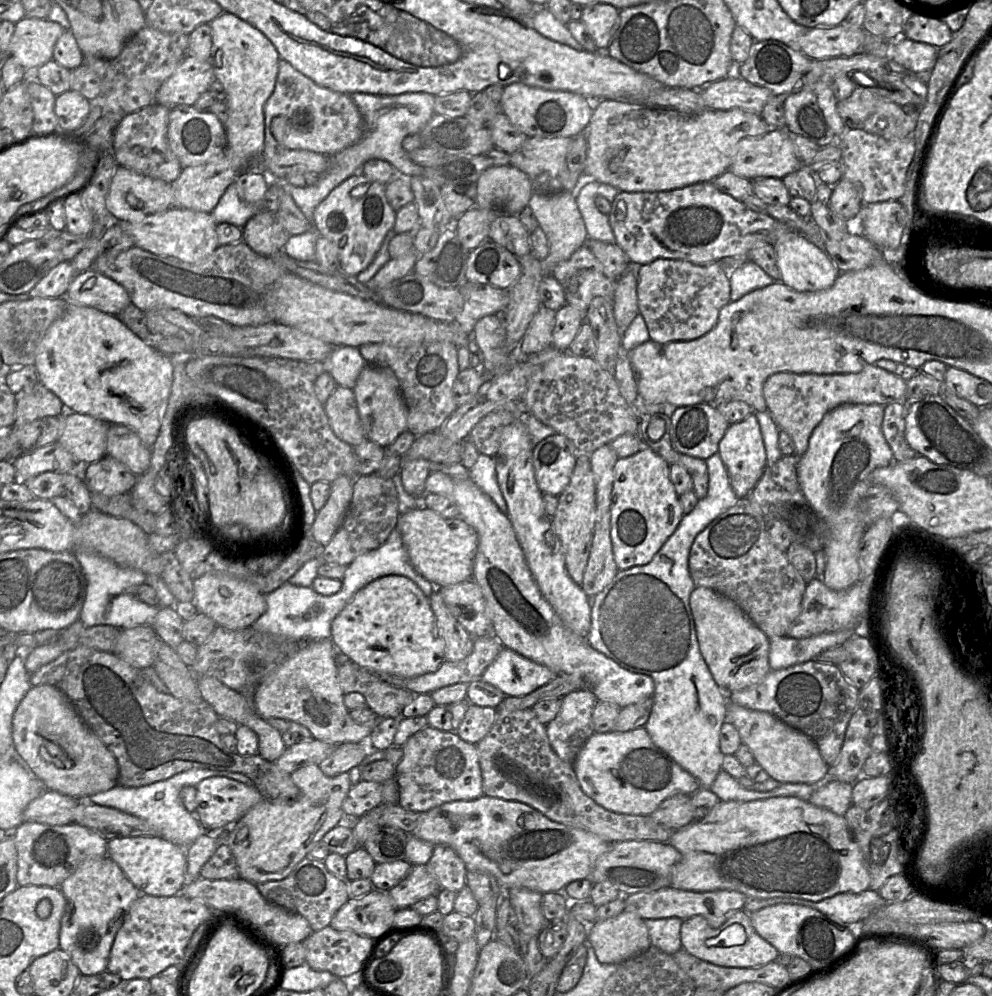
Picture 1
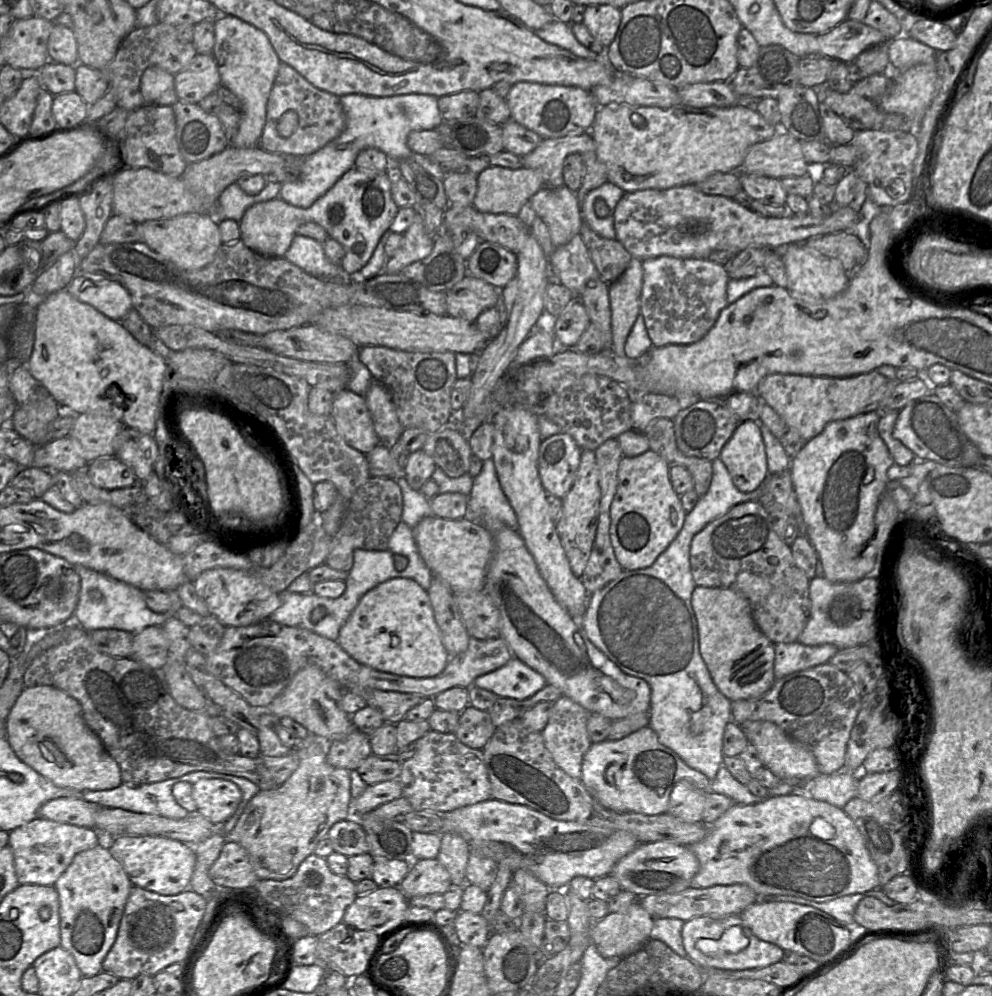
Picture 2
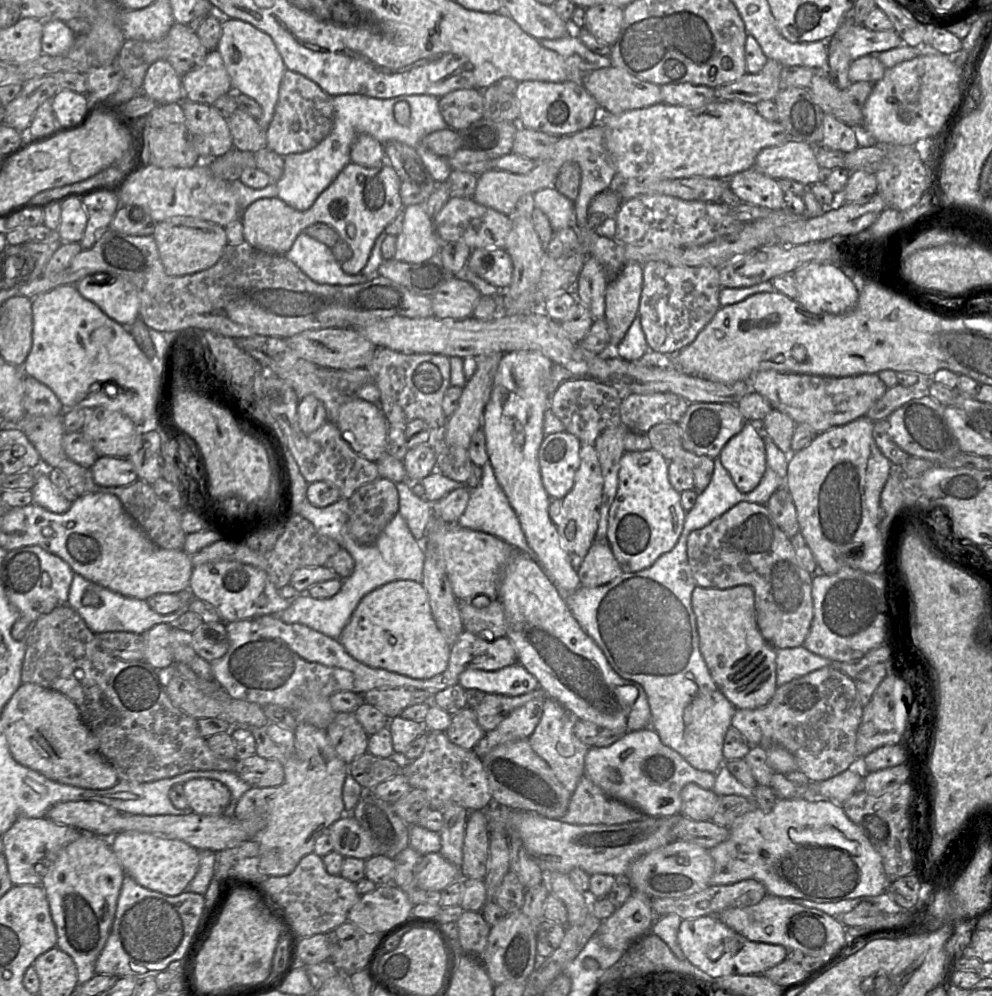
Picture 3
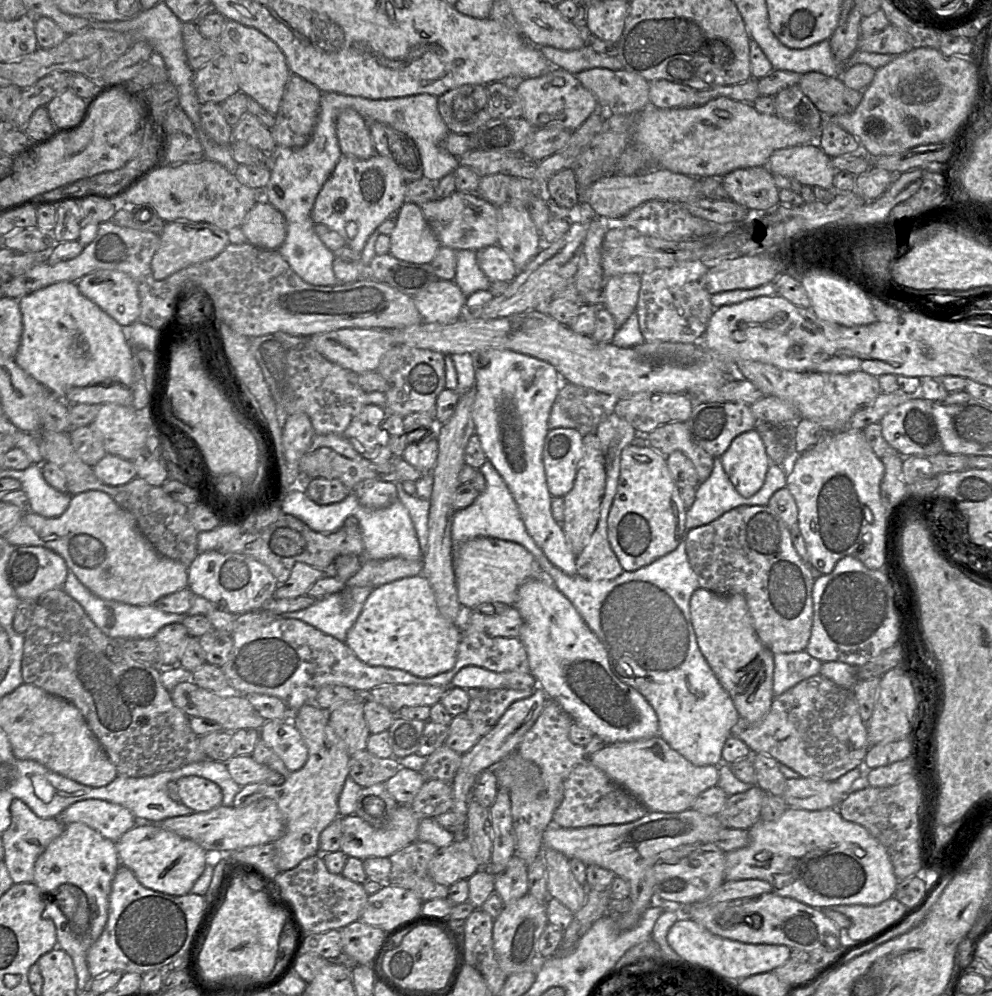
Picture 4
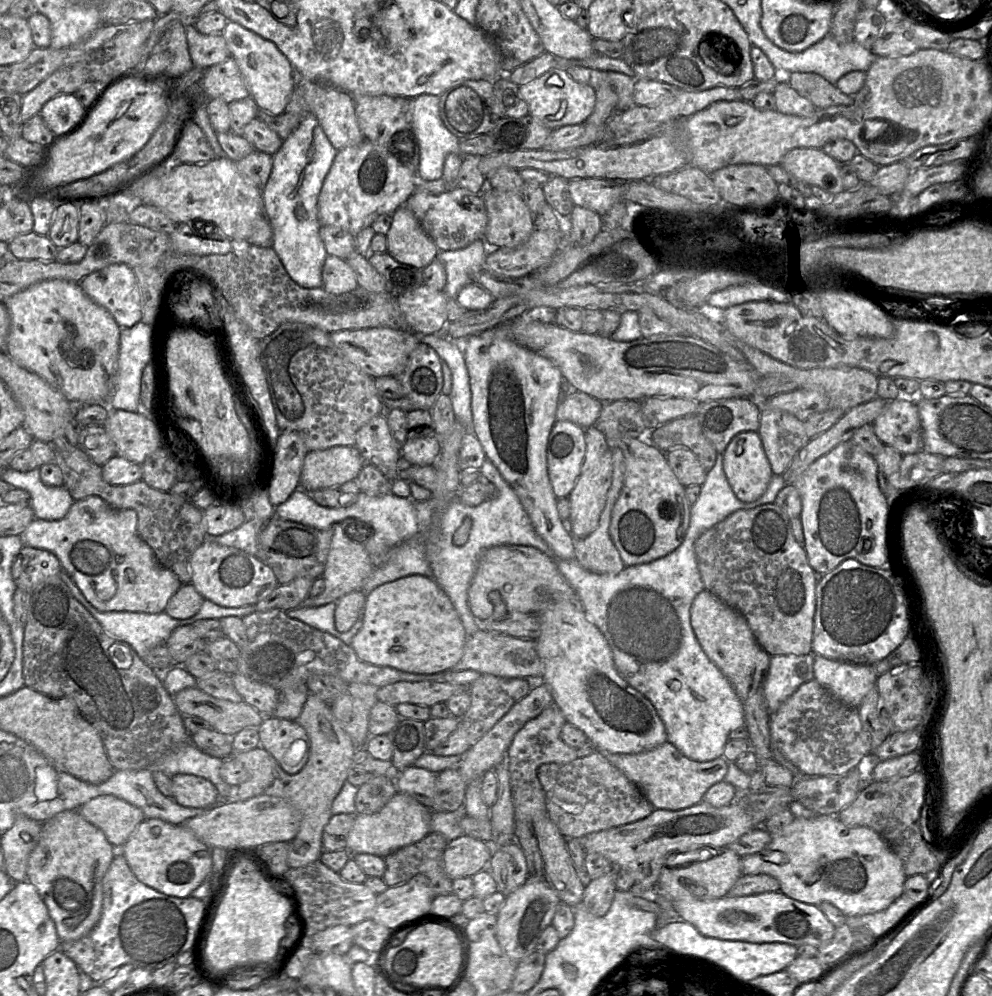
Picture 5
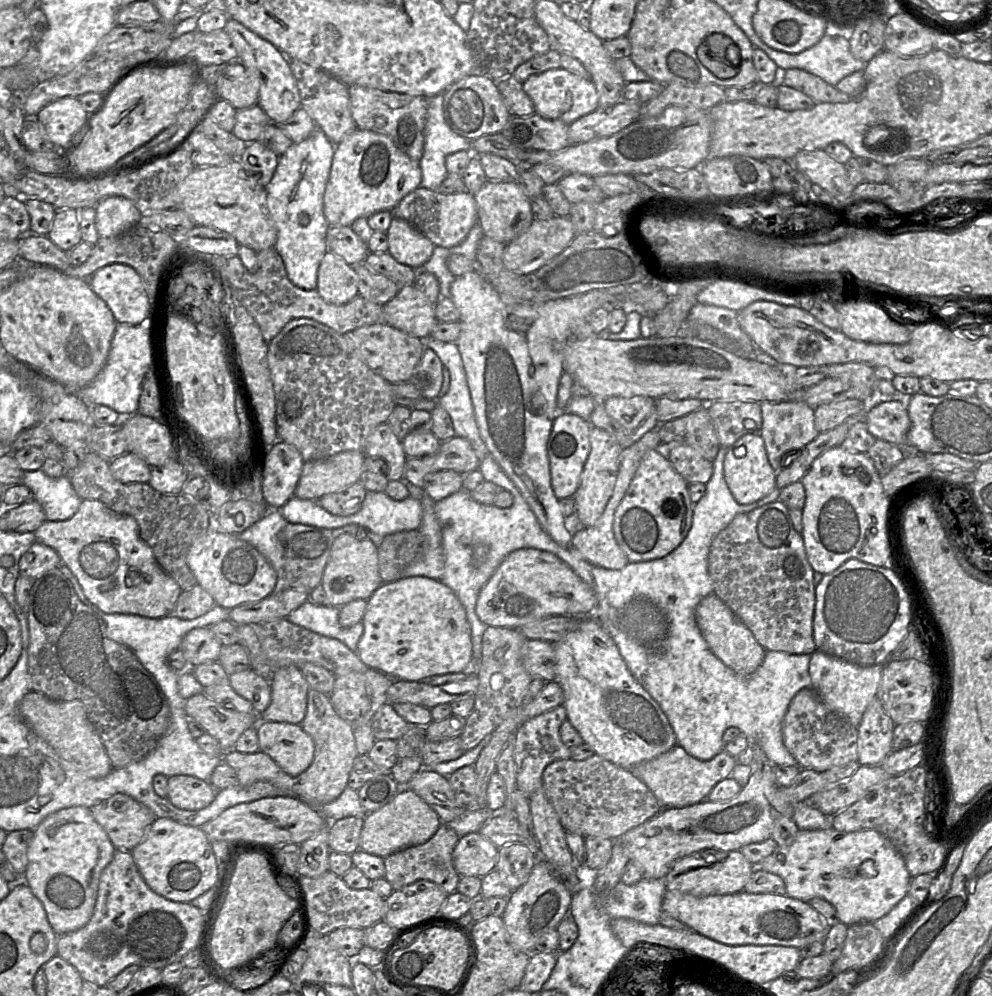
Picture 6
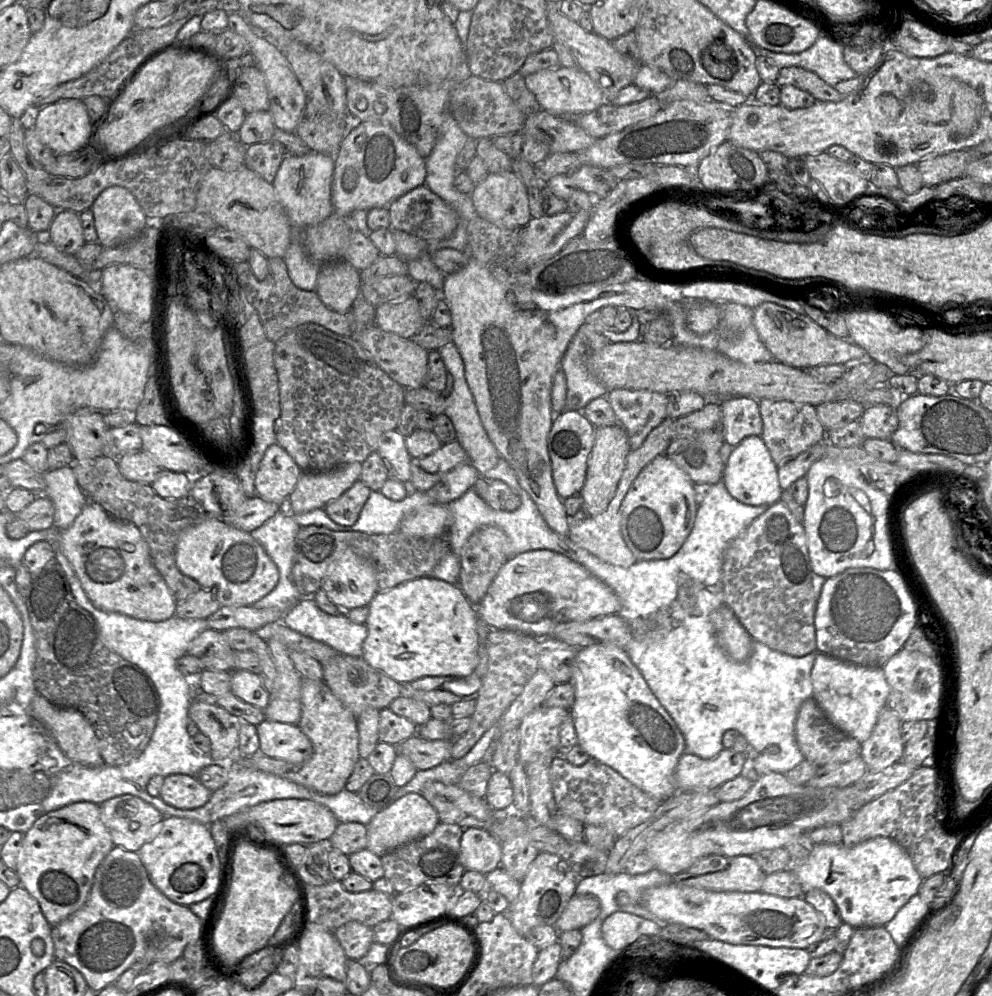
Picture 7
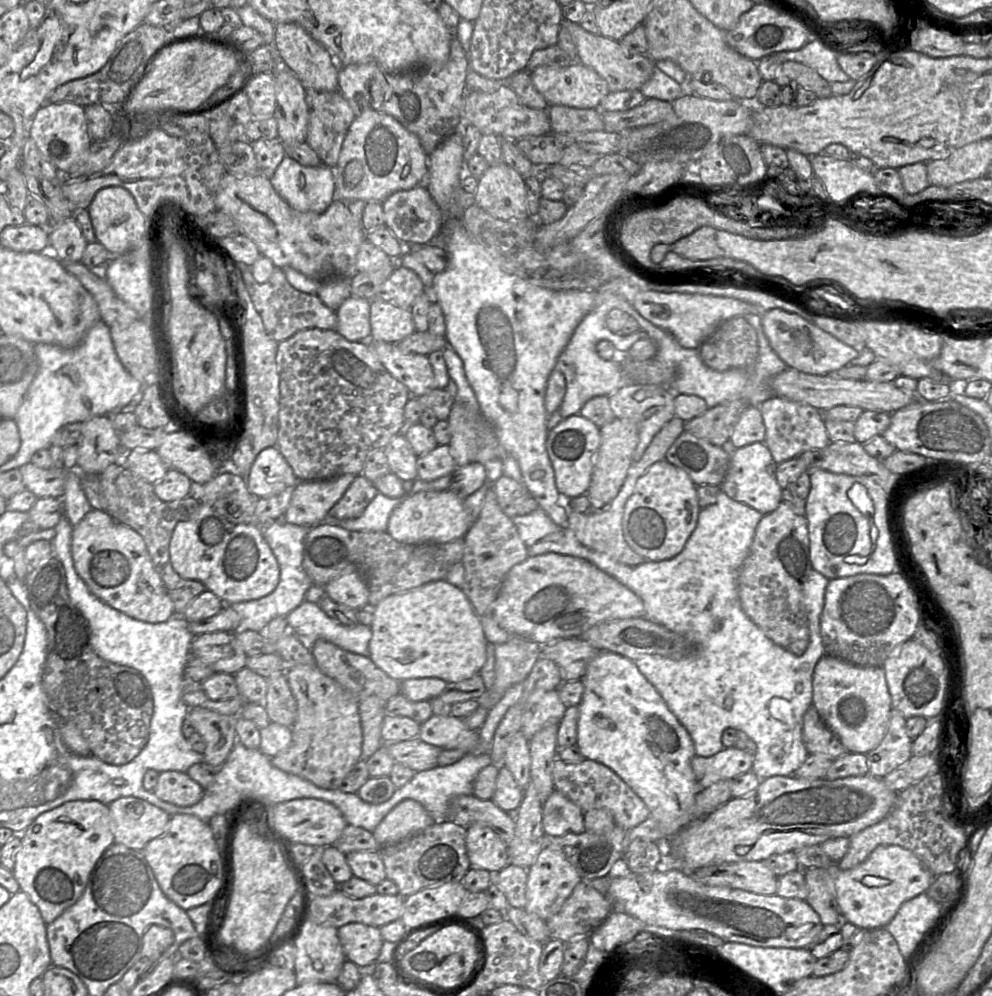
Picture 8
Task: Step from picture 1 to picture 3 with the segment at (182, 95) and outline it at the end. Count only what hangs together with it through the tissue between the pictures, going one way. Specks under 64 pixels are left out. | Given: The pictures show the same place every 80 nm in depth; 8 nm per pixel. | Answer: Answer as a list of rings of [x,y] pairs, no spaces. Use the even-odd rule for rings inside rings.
[[[215,49],[208,51],[201,66],[181,76],[181,86],[185,100],[208,105],[233,91],[223,59]]]

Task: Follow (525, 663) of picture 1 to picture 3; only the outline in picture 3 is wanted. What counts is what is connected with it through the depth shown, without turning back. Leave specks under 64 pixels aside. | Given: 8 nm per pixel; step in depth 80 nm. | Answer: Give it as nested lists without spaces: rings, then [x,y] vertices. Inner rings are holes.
[[[519,662],[496,671],[465,670],[460,674],[458,684],[464,689],[508,696],[521,696],[539,688],[537,679]]]

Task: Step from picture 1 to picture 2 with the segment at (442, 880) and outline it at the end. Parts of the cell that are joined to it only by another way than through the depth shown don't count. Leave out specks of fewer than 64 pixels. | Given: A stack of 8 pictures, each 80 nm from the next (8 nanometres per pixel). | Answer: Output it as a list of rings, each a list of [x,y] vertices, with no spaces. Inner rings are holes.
[[[445,832],[440,836],[441,846],[436,858],[449,872],[451,883],[464,886],[466,884],[465,871],[470,846],[467,841],[457,833]]]

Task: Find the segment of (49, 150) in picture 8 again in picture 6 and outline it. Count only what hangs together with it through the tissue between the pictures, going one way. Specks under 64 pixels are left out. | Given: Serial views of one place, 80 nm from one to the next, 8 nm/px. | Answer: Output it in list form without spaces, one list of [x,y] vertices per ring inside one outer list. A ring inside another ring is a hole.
[[[66,96],[44,106],[36,118],[57,148],[66,145],[84,125],[87,114],[77,97]]]

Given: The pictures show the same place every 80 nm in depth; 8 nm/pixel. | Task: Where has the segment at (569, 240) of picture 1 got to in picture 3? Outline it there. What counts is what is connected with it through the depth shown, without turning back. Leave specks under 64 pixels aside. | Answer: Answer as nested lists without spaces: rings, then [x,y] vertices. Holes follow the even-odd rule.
[[[553,186],[534,194],[535,207],[549,219],[553,231],[574,227],[574,202],[562,195]]]

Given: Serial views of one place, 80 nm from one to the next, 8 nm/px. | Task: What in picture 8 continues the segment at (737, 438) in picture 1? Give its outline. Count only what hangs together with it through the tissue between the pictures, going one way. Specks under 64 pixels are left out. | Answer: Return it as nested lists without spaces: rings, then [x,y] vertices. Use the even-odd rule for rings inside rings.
[[[755,442],[737,448],[730,458],[729,468],[720,485],[728,497],[744,503],[763,515],[774,511],[782,501],[782,488],[776,479],[777,463],[764,442]]]

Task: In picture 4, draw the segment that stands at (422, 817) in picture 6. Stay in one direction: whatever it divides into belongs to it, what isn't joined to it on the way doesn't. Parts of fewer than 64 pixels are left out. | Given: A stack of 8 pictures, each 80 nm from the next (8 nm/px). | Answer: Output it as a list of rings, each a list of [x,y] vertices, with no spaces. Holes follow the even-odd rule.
[[[398,804],[390,822],[383,828],[374,828],[361,817],[347,815],[342,817],[342,839],[340,850],[348,857],[365,860],[369,857],[390,857],[396,851],[418,840],[421,818],[408,804]]]

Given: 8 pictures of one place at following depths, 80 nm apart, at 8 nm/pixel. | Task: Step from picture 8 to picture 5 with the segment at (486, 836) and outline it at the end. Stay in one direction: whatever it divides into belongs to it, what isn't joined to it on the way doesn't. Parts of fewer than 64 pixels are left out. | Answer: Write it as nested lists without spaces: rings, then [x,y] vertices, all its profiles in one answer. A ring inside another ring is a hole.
[[[462,835],[450,841],[445,849],[445,871],[452,880],[473,876],[488,868],[493,851],[491,844],[469,835]]]

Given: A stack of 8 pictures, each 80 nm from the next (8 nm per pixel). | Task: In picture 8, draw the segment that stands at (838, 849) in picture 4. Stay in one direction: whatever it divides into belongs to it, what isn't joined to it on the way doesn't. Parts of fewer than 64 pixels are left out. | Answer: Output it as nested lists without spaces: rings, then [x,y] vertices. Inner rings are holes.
[[[898,845],[876,847],[865,861],[849,870],[841,869],[837,862],[832,862],[825,869],[834,883],[842,920],[848,921],[862,930],[884,928],[894,918],[904,902],[926,892],[933,879],[937,877],[931,874],[912,851]]]

